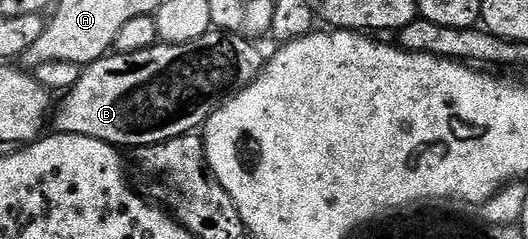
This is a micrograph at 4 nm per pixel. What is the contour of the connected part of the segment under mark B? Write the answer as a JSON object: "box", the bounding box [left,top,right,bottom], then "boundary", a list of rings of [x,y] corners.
{"box":[51,30,263,149],"boundary":[[[209,30],[203,37],[190,43],[156,43],[151,49],[137,53],[110,53],[82,70],[79,81],[56,104],[51,115],[58,132],[63,135],[91,137],[118,149],[132,149],[171,141],[204,128],[214,111],[230,95],[242,91],[257,78],[263,66],[260,46],[254,45],[240,33]]]}

